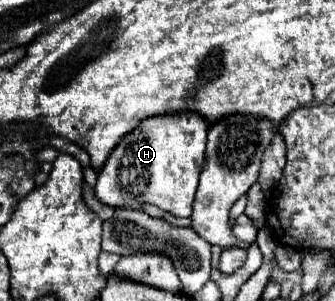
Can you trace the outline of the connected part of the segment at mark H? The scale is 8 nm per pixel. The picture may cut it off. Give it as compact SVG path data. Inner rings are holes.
M152 115L122 137L114 153L98 171L96 197L110 207L138 207L150 203L174 217L190 217L198 175L204 163L208 123L202 115Z

